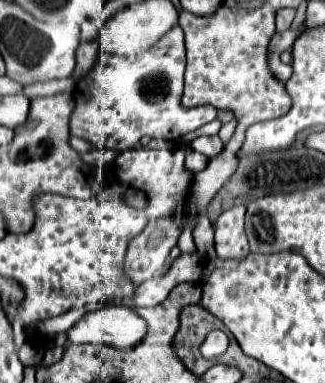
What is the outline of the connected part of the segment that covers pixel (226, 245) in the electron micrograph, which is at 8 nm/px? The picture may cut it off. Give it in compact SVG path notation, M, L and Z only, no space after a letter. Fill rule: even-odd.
M235 205L225 213L221 213L213 223L215 249L219 257L231 259L231 257L245 257L249 253L249 243L243 231L243 217L245 217L245 207Z

